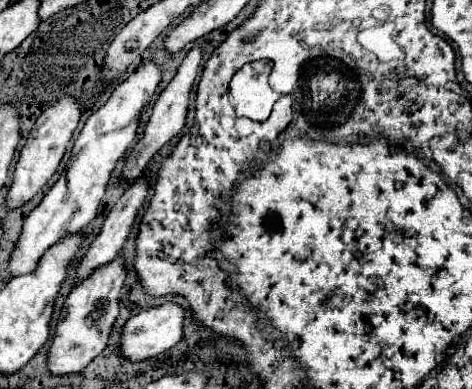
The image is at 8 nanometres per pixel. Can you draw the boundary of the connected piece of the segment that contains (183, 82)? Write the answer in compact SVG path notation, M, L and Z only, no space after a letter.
M202 42L202 44L194 46L194 48L188 52L188 56L184 58L184 62L182 62L180 68L178 68L178 74L174 76L174 80L164 88L164 92L162 92L160 98L156 100L154 110L152 110L152 116L150 116L146 128L144 128L144 136L138 140L138 144L130 150L130 154L128 154L128 158L126 158L124 176L126 176L128 180L138 178L140 172L142 172L142 170L148 166L148 162L152 160L152 156L154 156L168 140L172 140L172 138L184 128L184 124L186 124L186 114L188 114L188 104L190 104L190 90L192 90L194 80L196 80L196 76L198 76L198 72L200 72L200 66L202 66L202 52L204 52L204 46L206 46L206 44L208 44L208 42Z

